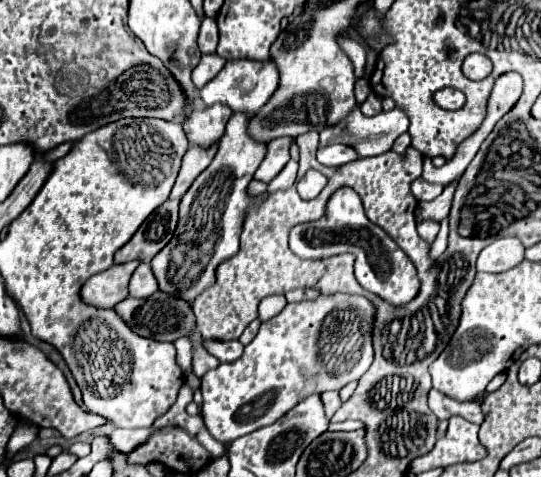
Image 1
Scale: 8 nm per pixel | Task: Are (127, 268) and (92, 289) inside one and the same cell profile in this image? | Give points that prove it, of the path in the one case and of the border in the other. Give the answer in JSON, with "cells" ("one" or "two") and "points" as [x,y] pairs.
{"cells":"one","points":[[110,281]]}

